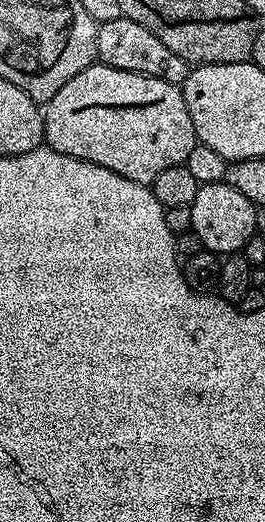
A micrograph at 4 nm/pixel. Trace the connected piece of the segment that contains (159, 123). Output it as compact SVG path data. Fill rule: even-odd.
M97 61L88 69L76 73L76 77L72 77L72 81L68 81L68 85L64 85L64 89L60 89L60 93L56 93L56 97L52 97L49 103L45 104L44 118L46 120L45 146L51 147L56 153L64 153L68 157L83 159L89 163L100 165L104 169L112 169L112 173L120 173L120 177L128 177L128 181L136 181L147 185L153 183L154 178L162 170L172 169L172 165L185 164L186 158L196 144L192 117L188 117L188 105L184 105L184 97L179 84L160 81L156 77L148 77L140 73L128 73L124 69L112 69L108 65Z

